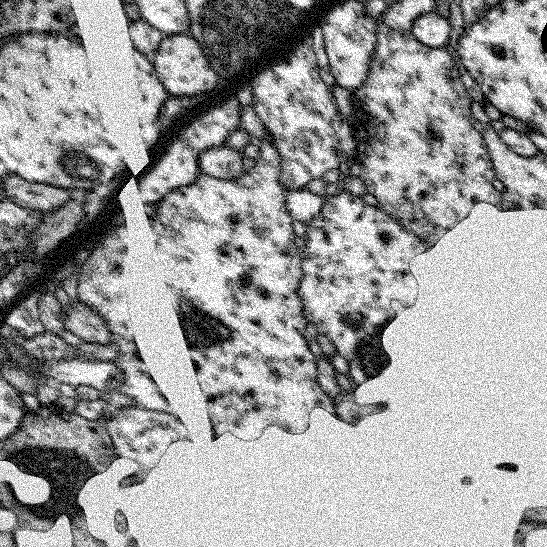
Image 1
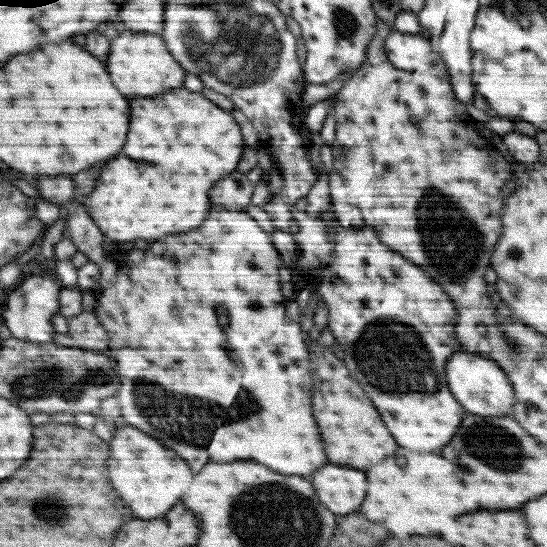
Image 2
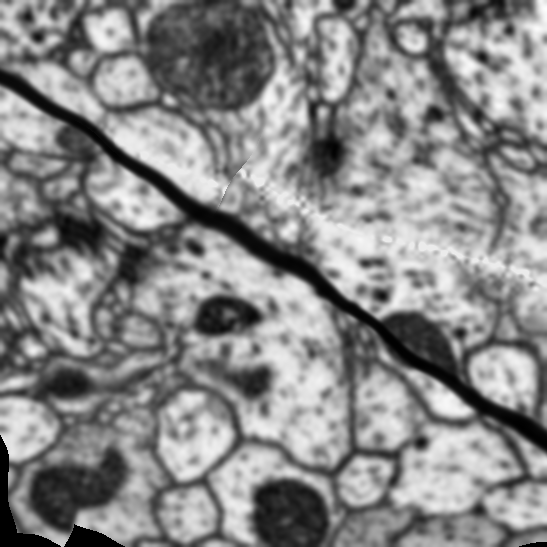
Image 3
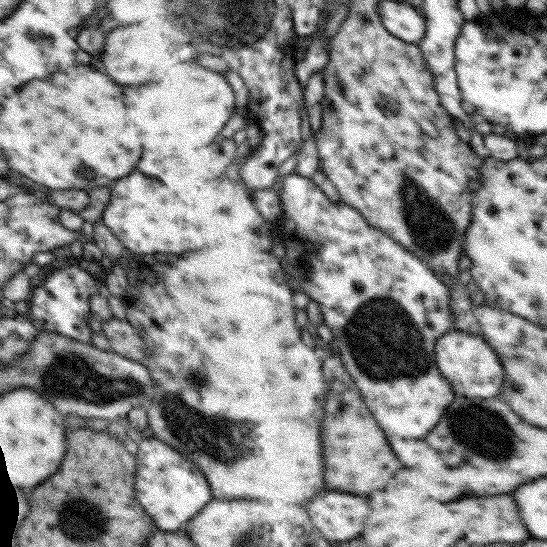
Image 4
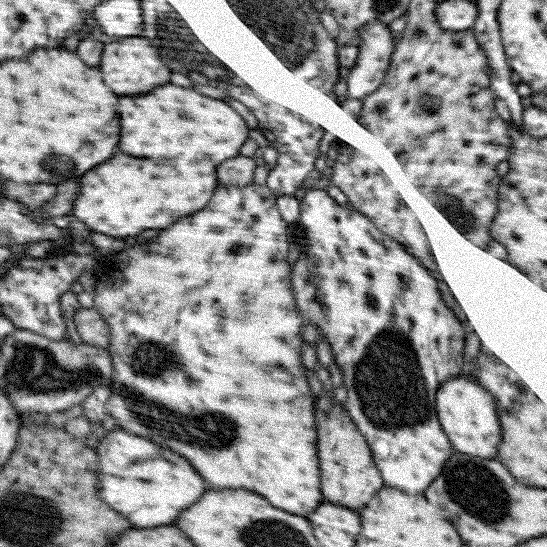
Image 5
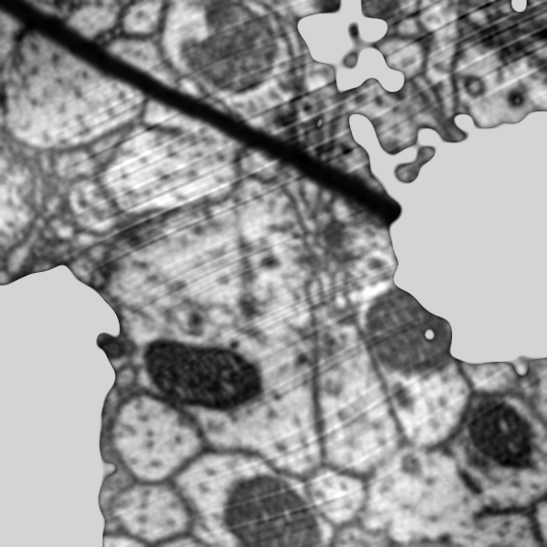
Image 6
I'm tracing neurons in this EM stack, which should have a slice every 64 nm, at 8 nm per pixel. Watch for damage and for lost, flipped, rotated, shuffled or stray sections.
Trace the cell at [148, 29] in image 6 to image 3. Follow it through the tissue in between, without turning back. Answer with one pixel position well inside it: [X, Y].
[111, 30]

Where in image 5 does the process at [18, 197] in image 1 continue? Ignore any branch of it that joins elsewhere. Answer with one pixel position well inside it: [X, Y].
[33, 196]

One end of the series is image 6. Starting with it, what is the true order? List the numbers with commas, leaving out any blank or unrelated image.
6, 2, 4, 5, 3, 1

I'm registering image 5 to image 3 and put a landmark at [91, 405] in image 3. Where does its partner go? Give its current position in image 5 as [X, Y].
[53, 401]

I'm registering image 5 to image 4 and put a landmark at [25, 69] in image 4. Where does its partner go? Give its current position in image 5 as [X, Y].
[1, 52]

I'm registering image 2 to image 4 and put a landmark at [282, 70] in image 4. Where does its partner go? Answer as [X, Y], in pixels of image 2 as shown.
[292, 116]

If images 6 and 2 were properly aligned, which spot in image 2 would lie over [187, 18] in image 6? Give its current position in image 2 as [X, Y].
[195, 17]

